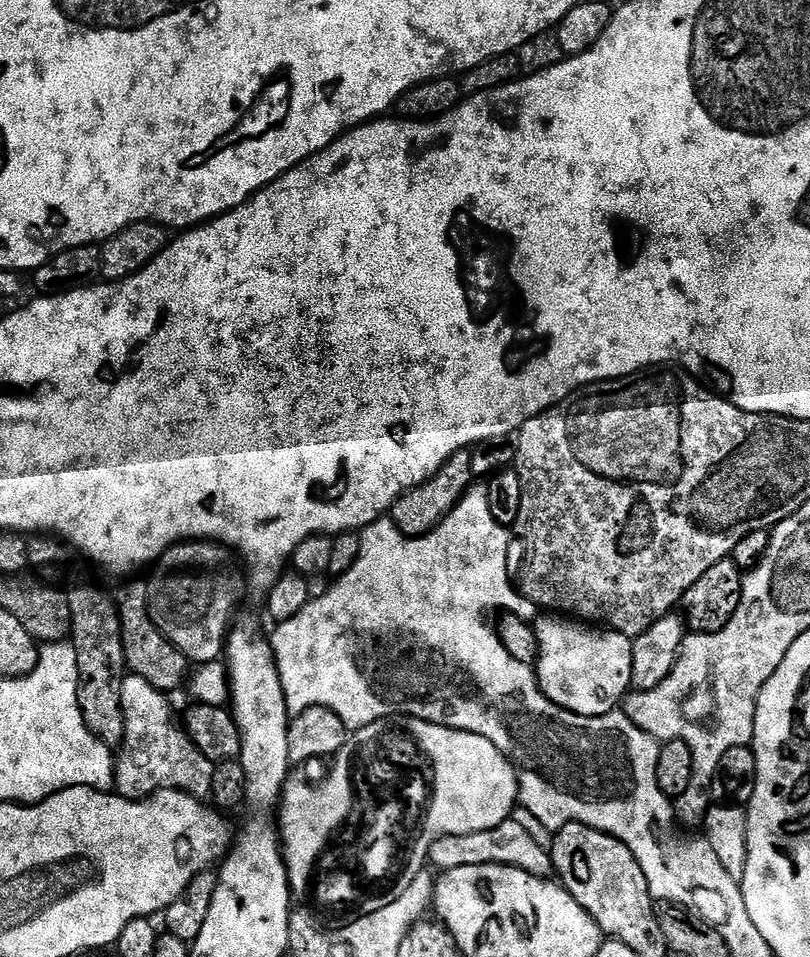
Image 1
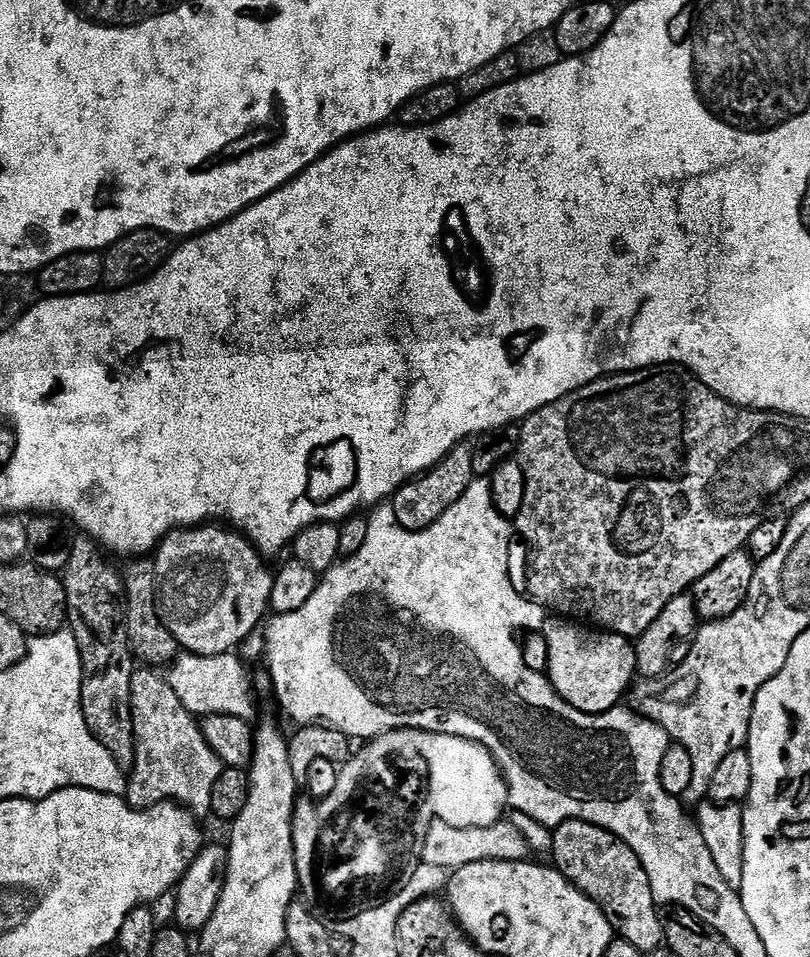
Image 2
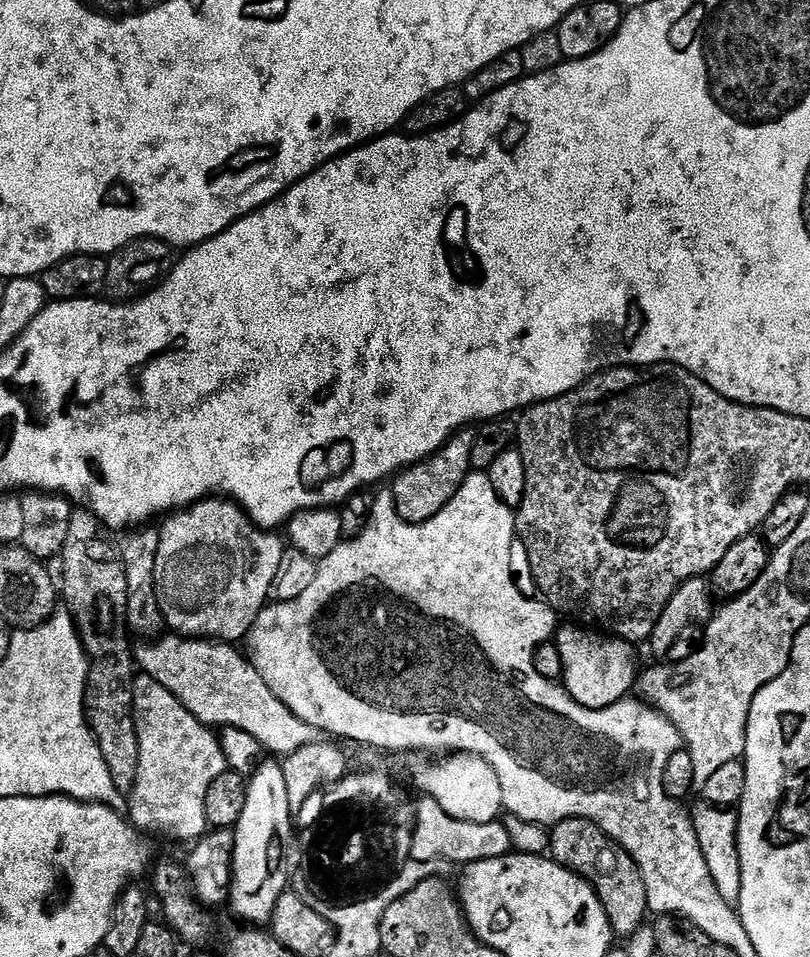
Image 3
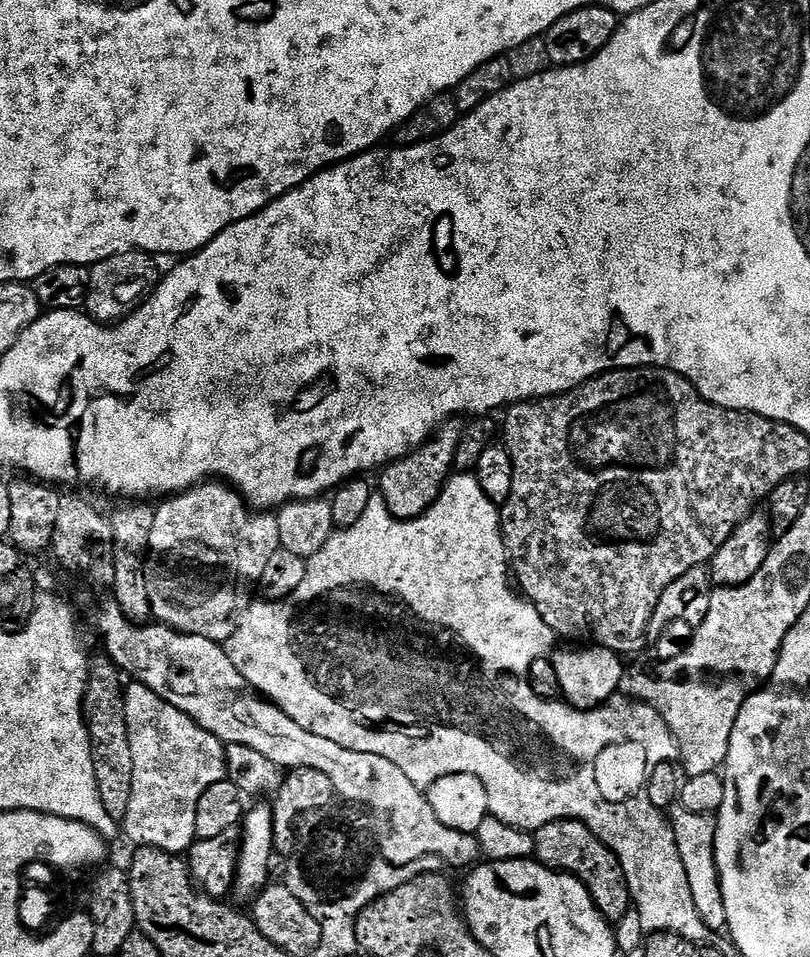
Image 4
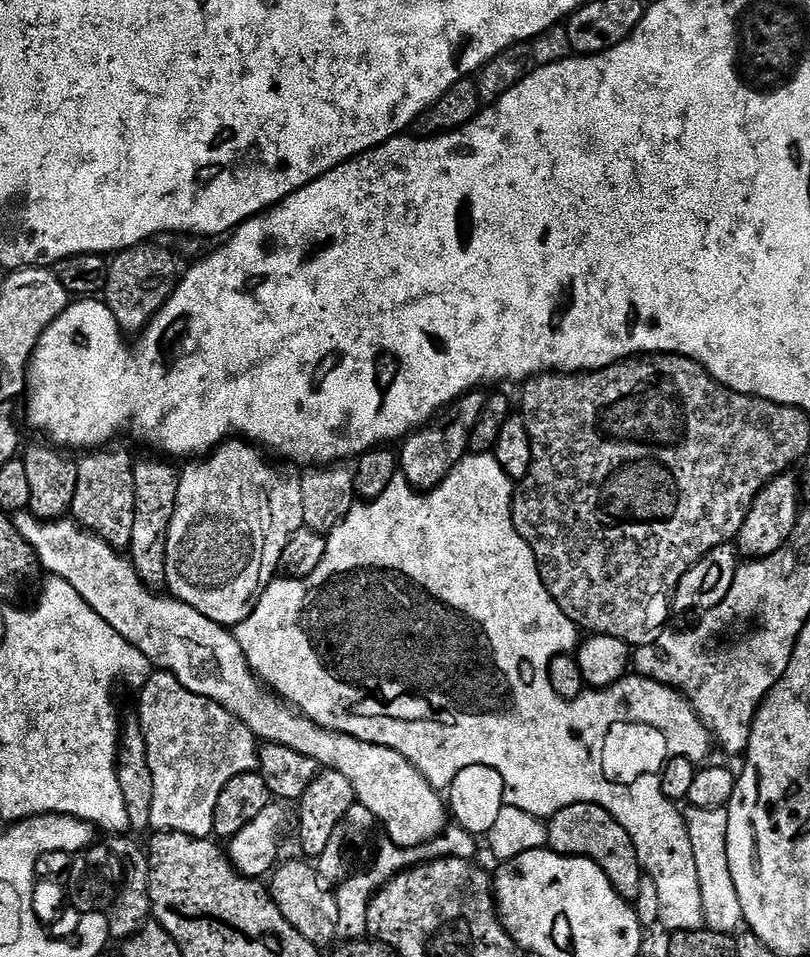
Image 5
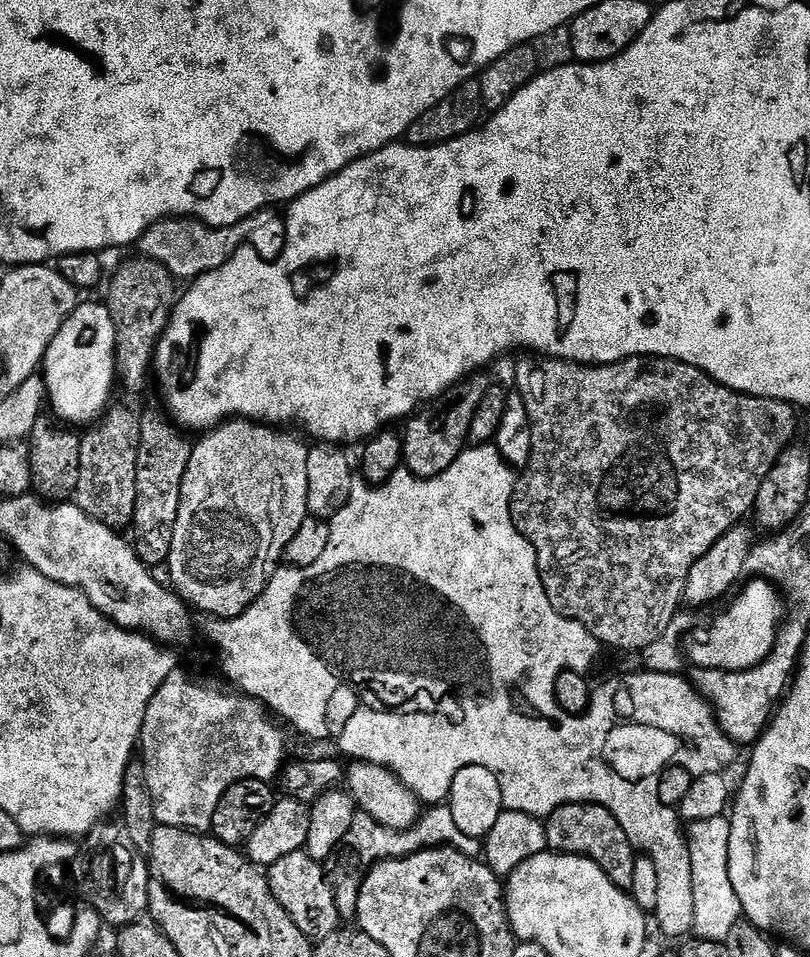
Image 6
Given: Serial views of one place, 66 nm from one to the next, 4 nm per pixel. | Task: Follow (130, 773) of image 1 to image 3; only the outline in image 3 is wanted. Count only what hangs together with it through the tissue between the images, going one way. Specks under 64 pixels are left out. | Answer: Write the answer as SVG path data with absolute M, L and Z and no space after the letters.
M140 674L131 684L138 756L137 778L126 800L127 819L133 828L145 833L161 832L176 840L196 840L210 828L206 818L206 790L210 790L214 778L229 771L219 735L194 718L194 714L190 714L166 686L154 682L154 678Z

